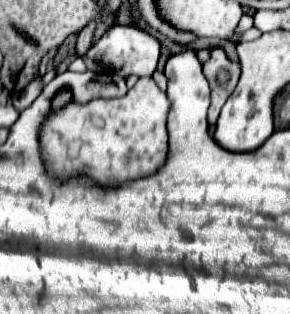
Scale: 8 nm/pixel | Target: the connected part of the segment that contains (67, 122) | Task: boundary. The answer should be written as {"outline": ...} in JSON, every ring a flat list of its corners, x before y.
{"outline":[[148,76,140,78,124,98,100,98,90,100,88,104,78,104,70,100,60,110,48,110,44,126,40,126,40,144,42,144,42,156,48,164,48,172,54,178,68,180,76,176,86,176,100,186,116,188,122,182,138,180,156,174,166,158,168,158,168,130,166,130,166,118,170,112,170,100,166,92,162,92,156,82]]}

